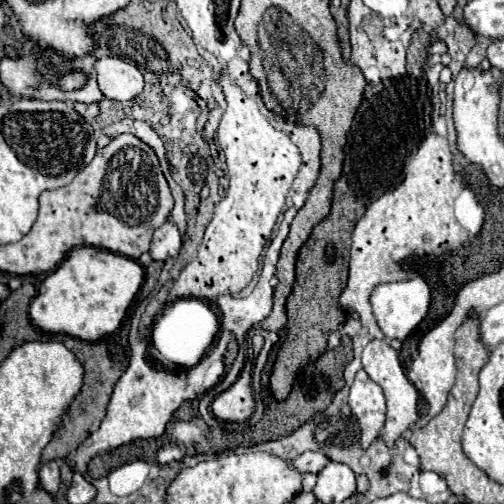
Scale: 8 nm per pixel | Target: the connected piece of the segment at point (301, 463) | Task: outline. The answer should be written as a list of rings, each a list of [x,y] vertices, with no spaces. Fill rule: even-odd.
[[[306,451],[306,453],[302,453],[302,455],[298,455],[296,459],[290,461],[292,469],[296,469],[302,475],[318,473],[318,471],[324,469],[326,463],[328,463],[328,459],[322,453],[312,453],[312,451]]]

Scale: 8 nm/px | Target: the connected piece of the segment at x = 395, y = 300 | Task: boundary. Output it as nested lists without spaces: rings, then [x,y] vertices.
[[[416,275],[410,281],[378,285],[374,289],[370,301],[372,301],[374,315],[378,319],[378,325],[380,325],[382,333],[388,339],[406,339],[428,313],[428,307],[430,307],[430,287],[428,287],[428,283],[422,277]]]

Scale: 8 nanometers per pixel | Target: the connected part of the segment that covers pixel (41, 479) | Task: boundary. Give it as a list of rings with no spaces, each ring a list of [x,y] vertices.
[[[50,461],[50,463],[40,465],[40,469],[38,469],[38,485],[40,485],[46,493],[56,495],[58,487],[60,487],[60,469],[58,469],[58,461]]]

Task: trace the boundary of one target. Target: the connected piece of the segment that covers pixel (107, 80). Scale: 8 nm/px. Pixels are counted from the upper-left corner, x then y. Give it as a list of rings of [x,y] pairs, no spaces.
[[[102,57],[94,63],[100,91],[114,101],[130,101],[144,89],[144,77],[136,65],[118,57]]]

